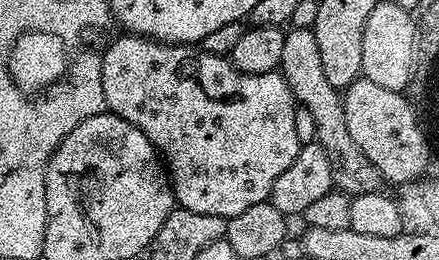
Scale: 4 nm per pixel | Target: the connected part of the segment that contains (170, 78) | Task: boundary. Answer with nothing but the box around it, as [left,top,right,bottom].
[101,33,300,220]

